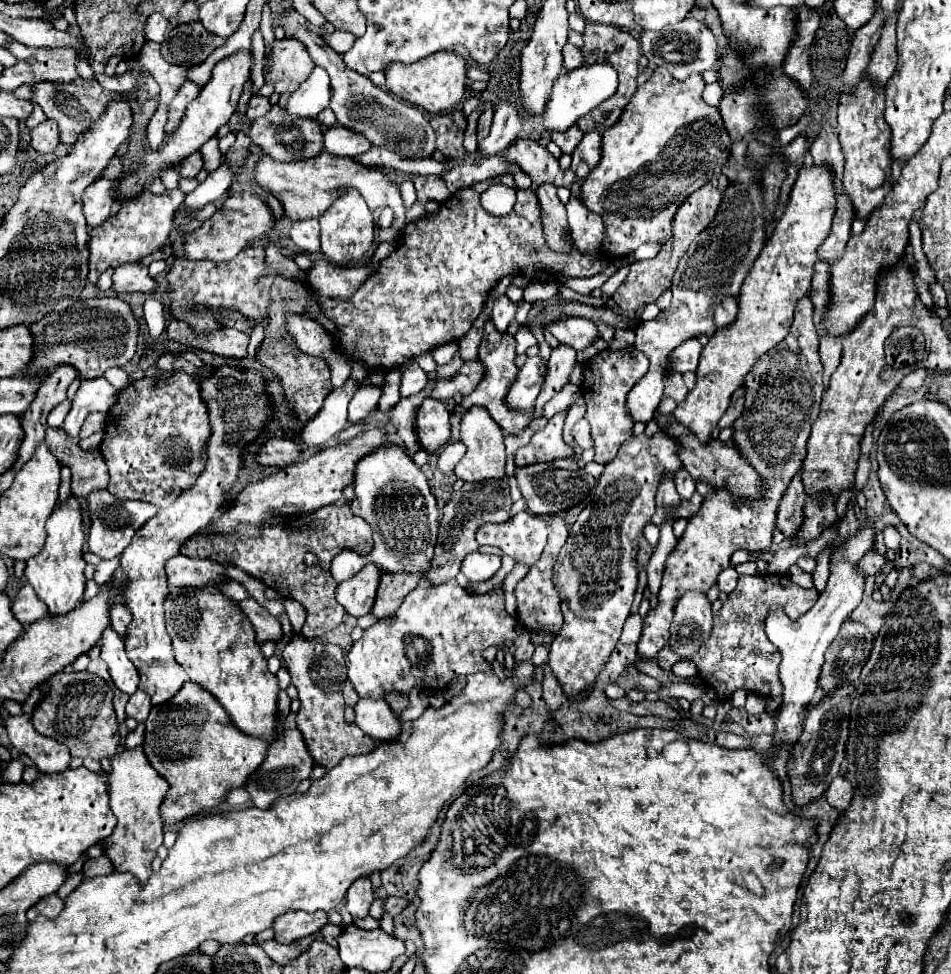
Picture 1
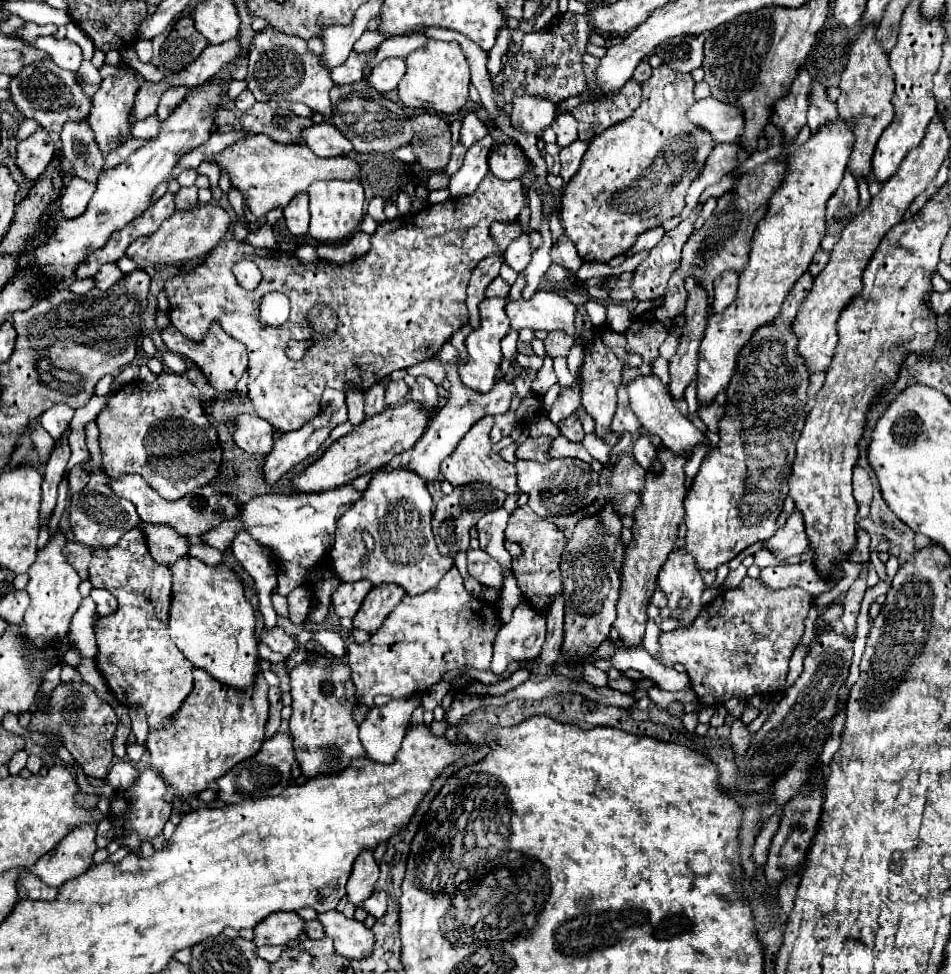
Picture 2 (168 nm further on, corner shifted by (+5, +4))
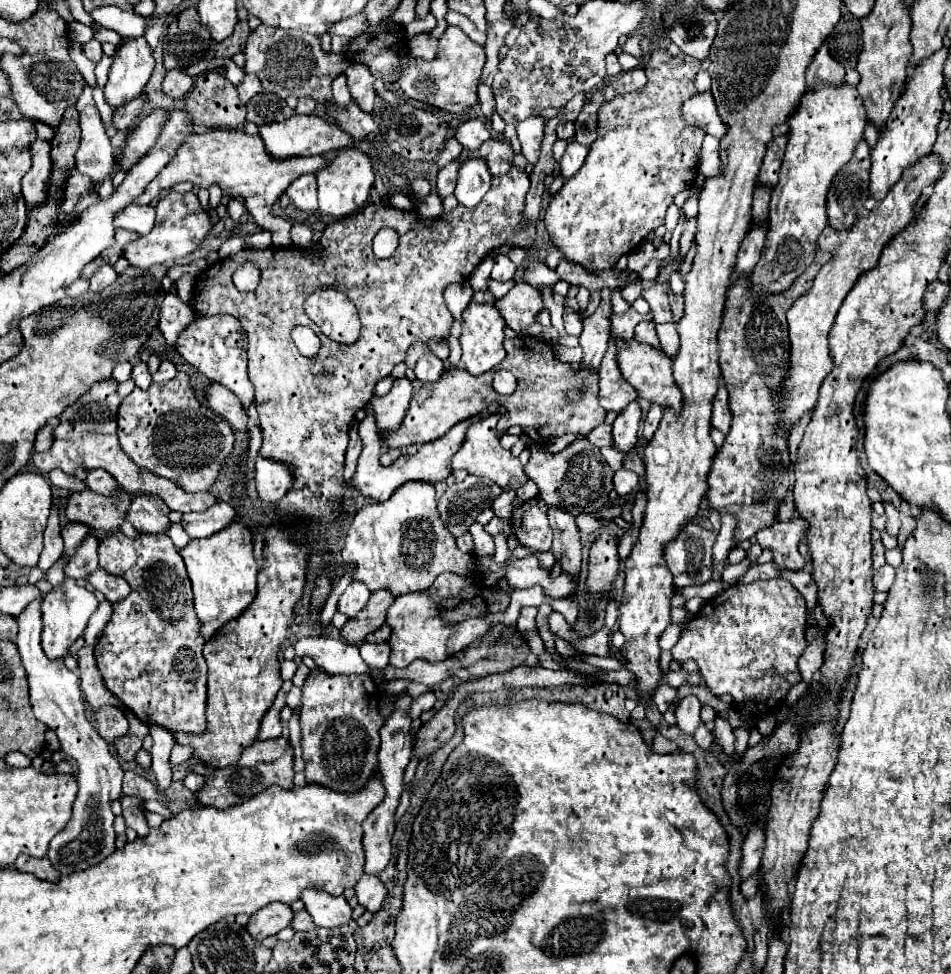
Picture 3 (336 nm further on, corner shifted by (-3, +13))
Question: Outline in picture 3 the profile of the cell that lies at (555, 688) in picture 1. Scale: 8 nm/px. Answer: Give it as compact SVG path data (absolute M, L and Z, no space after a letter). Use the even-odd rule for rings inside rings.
M550 507L548 509L548 519L554 531L554 541L552 549L544 552L532 552L529 548L519 545L513 552L516 559L524 558L528 555L540 557L542 567L550 569L550 565L560 559L562 561L562 571L566 573L580 573L580 563L582 563L582 545L580 545L580 533L574 521L572 513L566 513L562 507Z

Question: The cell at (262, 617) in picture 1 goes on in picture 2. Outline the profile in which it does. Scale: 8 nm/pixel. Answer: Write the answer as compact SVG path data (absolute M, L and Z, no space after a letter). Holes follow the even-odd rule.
M282 626L264 628L260 634L260 642L268 644L274 652L282 652L284 656L290 656L294 652L294 640L284 632Z

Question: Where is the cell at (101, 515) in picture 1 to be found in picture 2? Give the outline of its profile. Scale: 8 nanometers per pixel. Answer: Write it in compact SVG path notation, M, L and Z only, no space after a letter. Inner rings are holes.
M94 422L86 424L86 446L90 452L92 460L92 470L90 470L90 482L80 494L72 496L72 506L70 506L70 526L76 536L76 540L88 548L108 548L114 546L128 530L140 524L140 516L136 514L136 506L128 502L126 498L120 498L118 494L112 494L112 488L108 488L108 476L102 466L102 454L100 454L100 444L98 444L98 426Z

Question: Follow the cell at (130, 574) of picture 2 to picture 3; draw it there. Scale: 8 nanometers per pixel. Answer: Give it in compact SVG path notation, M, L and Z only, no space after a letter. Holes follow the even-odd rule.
M114 531L110 535L106 535L100 545L98 545L98 563L102 569L110 571L112 575L120 575L128 581L130 585L130 595L112 603L112 617L108 621L108 625L104 627L96 647L94 647L94 653L96 653L96 663L98 663L98 669L102 673L102 679L104 679L104 685L106 689L116 695L140 721L148 723L148 725L160 725L164 729L168 729L170 733L204 733L206 729L206 661L204 661L204 655L202 655L202 647L204 647L204 637L200 637L200 621L196 621L196 611L192 609L192 587L190 587L190 581L188 581L188 573L186 573L186 567L184 567L184 561L178 553L178 549L174 547L172 539L168 535L148 535L148 533L142 533L138 535L136 539L130 539L126 537L122 531Z

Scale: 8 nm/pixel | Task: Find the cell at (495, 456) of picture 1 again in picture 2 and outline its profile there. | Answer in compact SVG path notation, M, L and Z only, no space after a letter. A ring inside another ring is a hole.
M494 416L480 418L480 422L476 422L472 430L468 430L468 434L460 440L456 450L442 462L442 474L452 486L464 486L470 482L488 482L494 488L504 490L506 494L518 492L514 464L508 464L506 460L500 458L500 454L492 452L492 440L490 440L492 426L494 426Z

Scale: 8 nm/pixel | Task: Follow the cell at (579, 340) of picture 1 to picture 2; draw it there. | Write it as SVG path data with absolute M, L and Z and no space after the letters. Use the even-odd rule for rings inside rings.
M536 292L530 300L514 300L506 304L510 326L518 332L522 328L566 332L576 336L576 306L556 292Z

